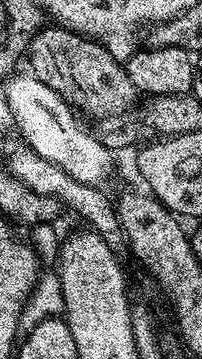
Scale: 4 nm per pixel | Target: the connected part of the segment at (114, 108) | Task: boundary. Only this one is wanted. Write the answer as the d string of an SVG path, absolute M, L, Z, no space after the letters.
M49 26L39 28L38 33L28 41L29 71L33 76L44 82L44 86L56 90L56 94L60 94L63 100L83 117L94 116L95 121L100 121L123 116L125 112L129 112L138 103L140 93L136 86L132 86L132 78L128 78L123 61L117 60L103 44L99 44L91 37L83 36L82 33L65 26L54 27L58 28L49 28Z

